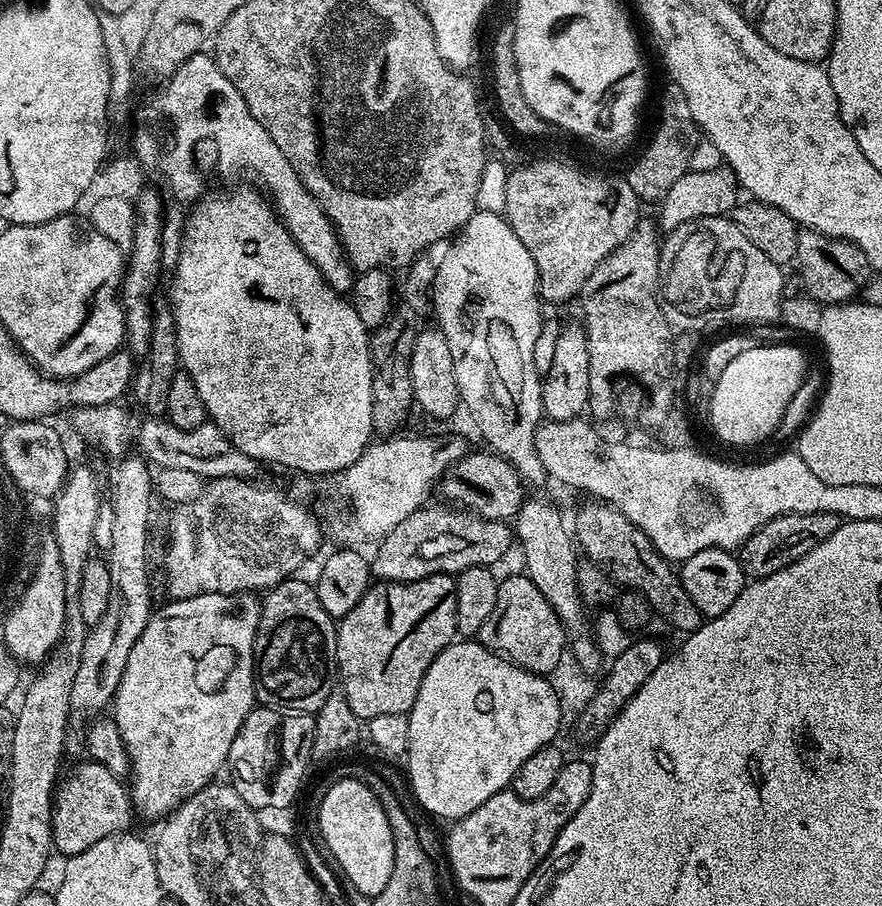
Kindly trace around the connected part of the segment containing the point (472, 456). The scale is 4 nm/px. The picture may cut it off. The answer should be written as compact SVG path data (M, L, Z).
M491 450L483 451L469 451L457 464L453 464L438 485L439 495L444 495L449 505L475 512L487 520L511 521L520 515L520 508L526 499L526 485L509 460Z

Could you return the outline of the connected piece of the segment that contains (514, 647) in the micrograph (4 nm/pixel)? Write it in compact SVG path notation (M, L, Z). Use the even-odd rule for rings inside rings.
M527 574L519 575L500 580L494 614L490 614L490 618L480 628L478 640L503 660L509 660L527 672L548 674L554 670L566 648L566 633L550 602L542 598L542 590L534 586Z

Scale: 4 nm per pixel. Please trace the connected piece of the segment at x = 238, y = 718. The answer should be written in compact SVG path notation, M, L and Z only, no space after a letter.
M203 592L197 596L191 596L185 600L173 599L172 604L164 608L164 616L160 614L153 615L148 621L146 630L134 642L134 650L130 650L130 658L126 662L126 674L122 674L122 682L116 691L116 698L110 705L111 715L116 721L120 737L128 752L129 762L131 764L130 795L132 797L132 806L137 813L144 816L167 817L176 811L176 808L183 800L188 800L195 792L200 792L208 787L217 779L216 771L225 767L230 746L242 726L242 722L247 718L252 709L257 707L256 699L256 657L254 649L256 646L256 631L260 625L260 605L261 601L252 594L222 594L221 592Z

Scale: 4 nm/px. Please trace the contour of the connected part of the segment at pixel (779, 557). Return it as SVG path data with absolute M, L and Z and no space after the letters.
M815 512L814 514L786 514L766 522L745 544L741 544L738 549L738 559L740 569L745 577L752 580L761 580L763 576L774 574L786 566L790 566L798 558L810 554L814 546L826 542L834 530L840 528L842 521L839 516L829 512Z

